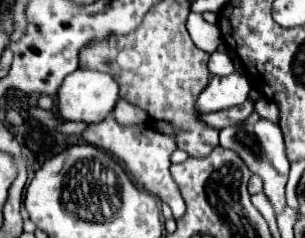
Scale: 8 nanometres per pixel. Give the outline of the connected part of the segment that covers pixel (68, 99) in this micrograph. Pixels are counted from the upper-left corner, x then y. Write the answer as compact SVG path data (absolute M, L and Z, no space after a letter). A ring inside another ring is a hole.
M75 70L59 86L57 112L63 120L95 124L95 122L101 122L107 114L113 112L117 100L119 100L119 86L109 74L93 72L93 70Z

